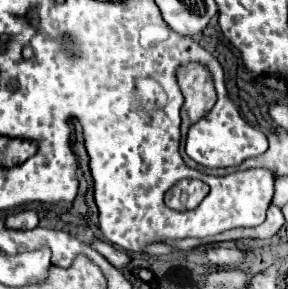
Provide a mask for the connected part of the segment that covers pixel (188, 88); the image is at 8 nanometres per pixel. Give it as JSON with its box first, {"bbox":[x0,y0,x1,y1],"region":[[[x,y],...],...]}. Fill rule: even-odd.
{"bbox":[176,62,216,170],"region":[[[198,62],[182,64],[176,72],[176,78],[178,78],[180,90],[186,98],[186,102],[184,102],[181,109],[179,152],[190,168],[198,170],[198,164],[185,152],[185,143],[190,126],[196,124],[202,116],[206,116],[208,110],[216,104],[214,80],[212,80],[212,74],[208,72],[208,68],[204,64],[198,64]]]}

